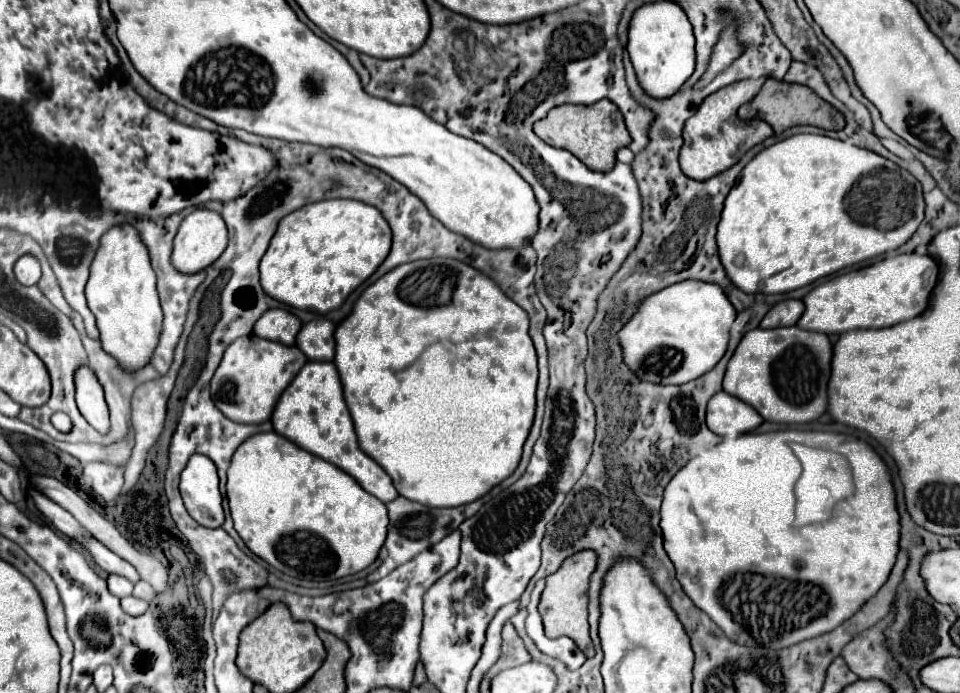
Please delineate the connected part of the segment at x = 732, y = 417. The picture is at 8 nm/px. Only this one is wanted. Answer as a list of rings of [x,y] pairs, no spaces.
[[[720,391],[708,401],[706,423],[720,437],[736,437],[754,431],[762,423],[762,417],[750,405]]]

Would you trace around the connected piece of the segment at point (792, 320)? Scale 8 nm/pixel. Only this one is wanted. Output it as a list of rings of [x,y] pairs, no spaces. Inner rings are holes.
[[[784,299],[780,303],[776,303],[766,317],[762,319],[762,329],[772,329],[772,327],[790,327],[796,325],[796,321],[800,319],[804,311],[804,303],[796,301],[796,299]]]

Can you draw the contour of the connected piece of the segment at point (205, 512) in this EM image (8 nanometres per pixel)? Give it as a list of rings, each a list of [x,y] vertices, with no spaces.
[[[192,455],[180,479],[180,495],[194,521],[202,527],[222,527],[224,509],[216,465],[204,455]]]

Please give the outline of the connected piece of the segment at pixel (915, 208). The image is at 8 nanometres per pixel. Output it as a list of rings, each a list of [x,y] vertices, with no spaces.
[[[792,135],[762,149],[730,189],[716,243],[730,281],[744,293],[788,293],[904,245],[924,219],[922,185],[896,163],[826,135]]]

